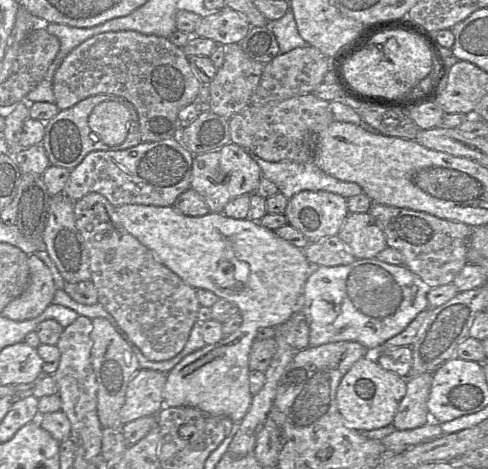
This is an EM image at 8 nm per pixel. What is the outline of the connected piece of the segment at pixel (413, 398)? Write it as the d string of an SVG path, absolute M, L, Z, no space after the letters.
M426 372L406 379L406 394L400 401L392 425L396 430L421 427L430 421L427 408L433 373Z

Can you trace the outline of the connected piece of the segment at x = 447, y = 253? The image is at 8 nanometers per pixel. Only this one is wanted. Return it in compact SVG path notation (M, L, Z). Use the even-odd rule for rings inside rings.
M372 203L368 212L384 232L387 245L397 249L404 257L404 266L418 275L431 288L450 284L455 276L467 264L468 241L471 229L467 224L440 219L425 212L406 208L397 208L383 204Z

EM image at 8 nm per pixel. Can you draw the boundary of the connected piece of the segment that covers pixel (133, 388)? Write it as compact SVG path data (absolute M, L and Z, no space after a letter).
M140 369L131 378L120 410L122 425L146 416L156 416L164 406L163 390L167 374Z

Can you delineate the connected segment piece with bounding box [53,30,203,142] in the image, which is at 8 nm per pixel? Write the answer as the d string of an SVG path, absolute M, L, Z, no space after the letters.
M127 30L92 36L74 48L54 74L53 92L56 98L55 104L59 110L71 108L78 102L94 95L121 96L127 99L137 111L141 141L158 142L178 138L180 133L178 112L197 99L202 84L181 47L171 43L168 38Z

